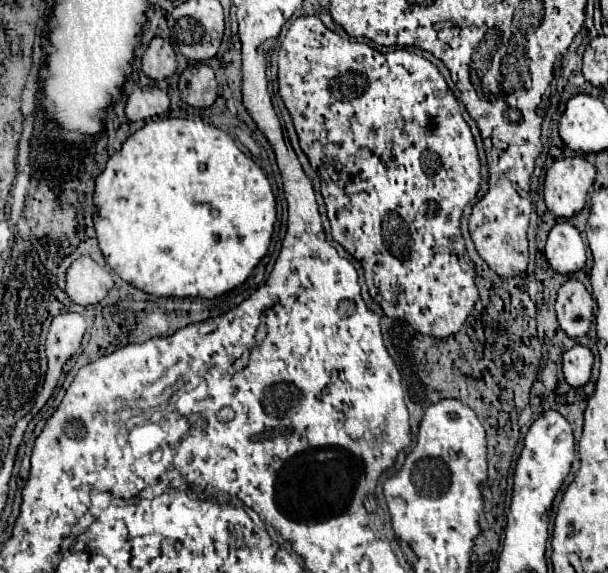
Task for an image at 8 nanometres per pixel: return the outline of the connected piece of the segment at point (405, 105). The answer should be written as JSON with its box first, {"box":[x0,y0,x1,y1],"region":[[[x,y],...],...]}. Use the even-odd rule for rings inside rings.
{"box":[278,17,480,339],"region":[[[300,17],[290,25],[290,29],[280,45],[280,51],[278,51],[278,84],[278,93],[282,97],[286,109],[290,111],[294,127],[298,131],[300,147],[308,155],[310,165],[320,175],[320,193],[326,203],[328,221],[332,227],[332,239],[336,243],[340,243],[354,259],[358,259],[362,263],[370,297],[382,307],[384,315],[408,321],[422,335],[432,335],[432,337],[444,339],[448,335],[458,333],[462,329],[464,321],[468,319],[470,311],[474,309],[474,303],[478,301],[478,289],[474,283],[474,277],[476,277],[474,263],[466,253],[466,245],[464,245],[464,239],[460,233],[460,217],[462,217],[464,207],[476,197],[476,193],[480,189],[480,159],[478,159],[478,149],[476,149],[472,131],[470,131],[468,123],[462,119],[460,107],[458,107],[454,95],[450,93],[444,77],[438,73],[436,65],[430,63],[428,59],[424,59],[422,55],[418,55],[414,51],[406,51],[406,49],[380,53],[380,51],[368,47],[366,43],[342,39],[334,31],[326,29],[324,23],[320,21],[320,17]],[[388,215],[390,215],[390,221],[382,225],[382,221]]]}

